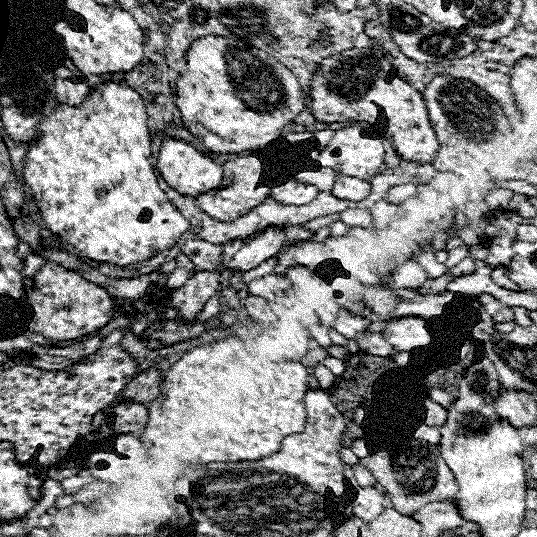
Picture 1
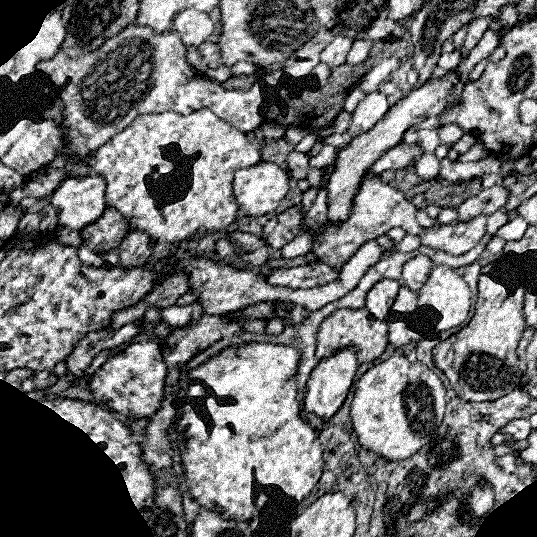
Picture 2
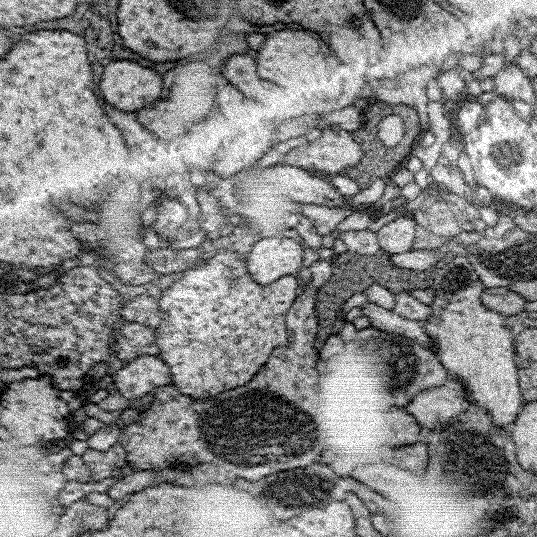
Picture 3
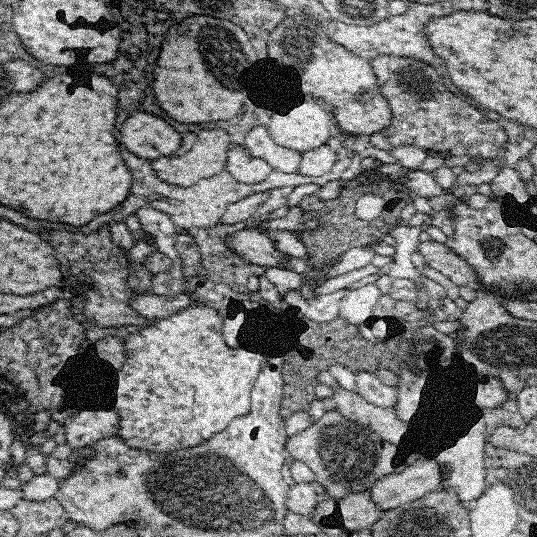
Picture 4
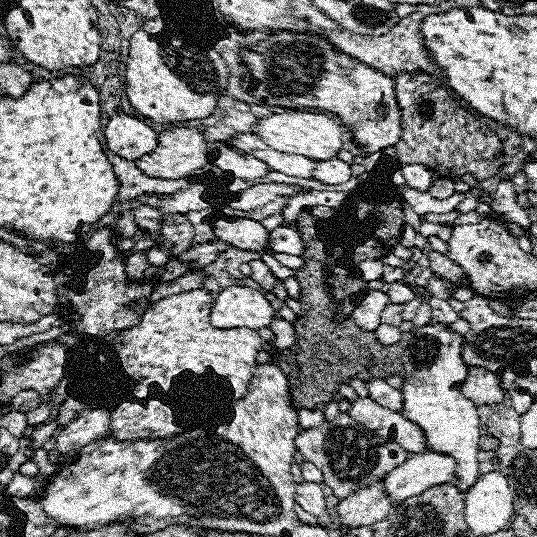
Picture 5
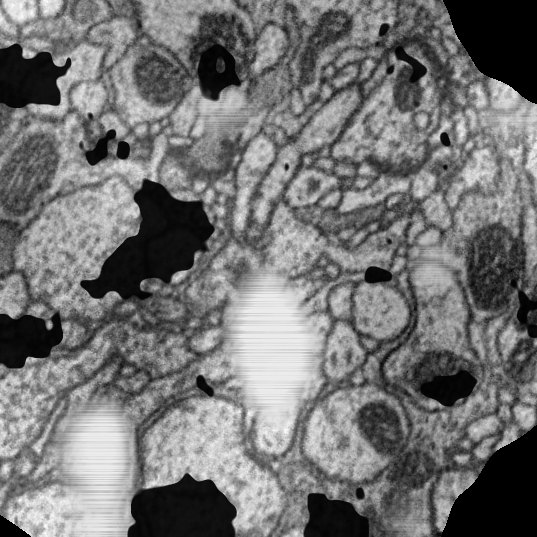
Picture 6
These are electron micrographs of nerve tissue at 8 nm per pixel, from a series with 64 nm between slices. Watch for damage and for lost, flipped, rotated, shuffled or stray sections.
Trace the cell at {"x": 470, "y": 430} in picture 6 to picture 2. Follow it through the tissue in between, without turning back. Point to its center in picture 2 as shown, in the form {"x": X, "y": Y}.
{"x": 520, "y": 428}

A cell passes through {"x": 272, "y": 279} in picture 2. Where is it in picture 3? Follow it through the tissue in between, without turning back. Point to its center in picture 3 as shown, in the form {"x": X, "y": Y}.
{"x": 236, "y": 157}

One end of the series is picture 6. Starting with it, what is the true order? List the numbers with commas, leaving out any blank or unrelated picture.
6, 2, 1, 3, 4, 5

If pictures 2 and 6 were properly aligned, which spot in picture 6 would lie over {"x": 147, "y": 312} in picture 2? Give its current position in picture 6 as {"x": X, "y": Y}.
{"x": 101, "y": 385}

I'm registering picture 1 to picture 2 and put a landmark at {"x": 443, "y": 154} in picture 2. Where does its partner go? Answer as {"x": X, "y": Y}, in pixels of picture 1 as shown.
{"x": 438, "y": 252}

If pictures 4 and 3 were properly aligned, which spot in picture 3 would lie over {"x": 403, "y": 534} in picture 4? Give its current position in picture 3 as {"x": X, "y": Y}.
{"x": 454, "y": 451}

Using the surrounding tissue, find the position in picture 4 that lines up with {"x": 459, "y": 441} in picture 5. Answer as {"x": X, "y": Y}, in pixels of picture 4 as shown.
{"x": 465, "y": 447}

